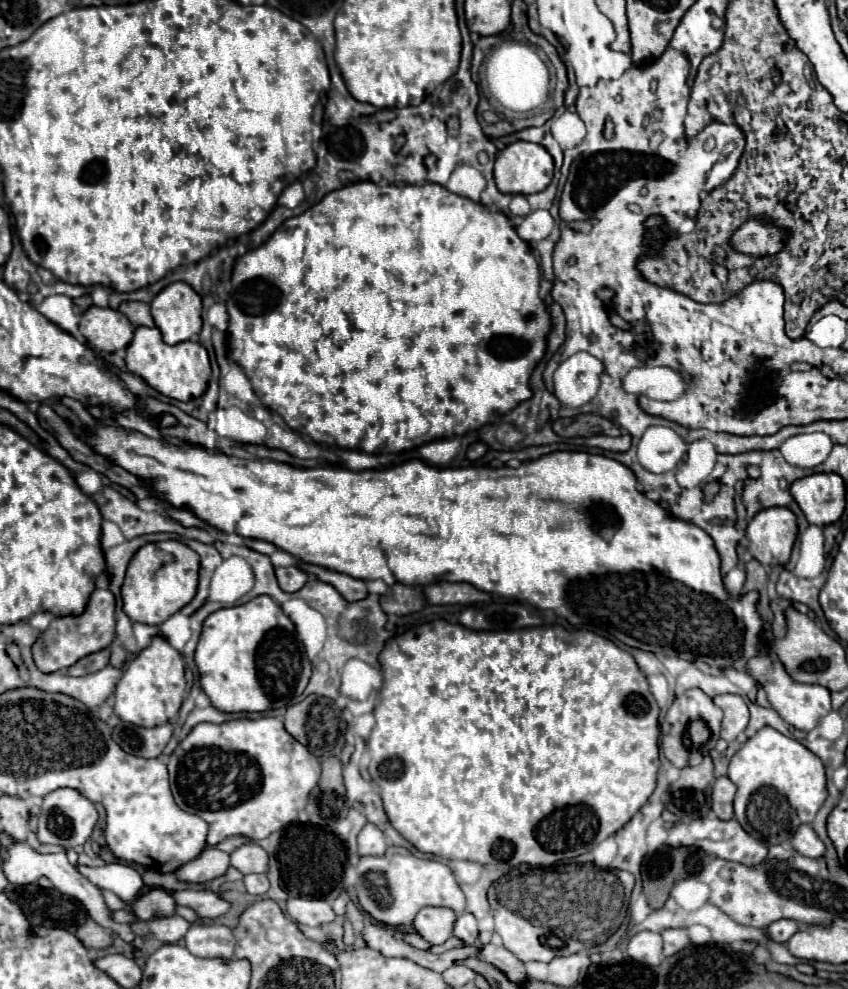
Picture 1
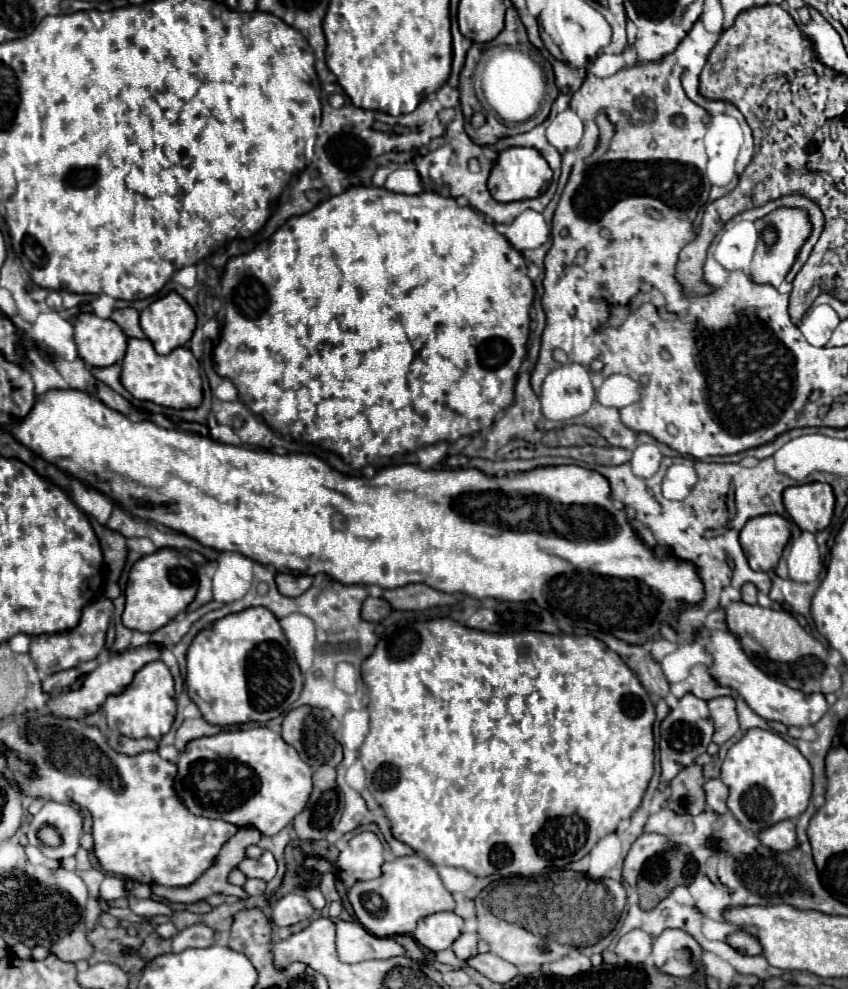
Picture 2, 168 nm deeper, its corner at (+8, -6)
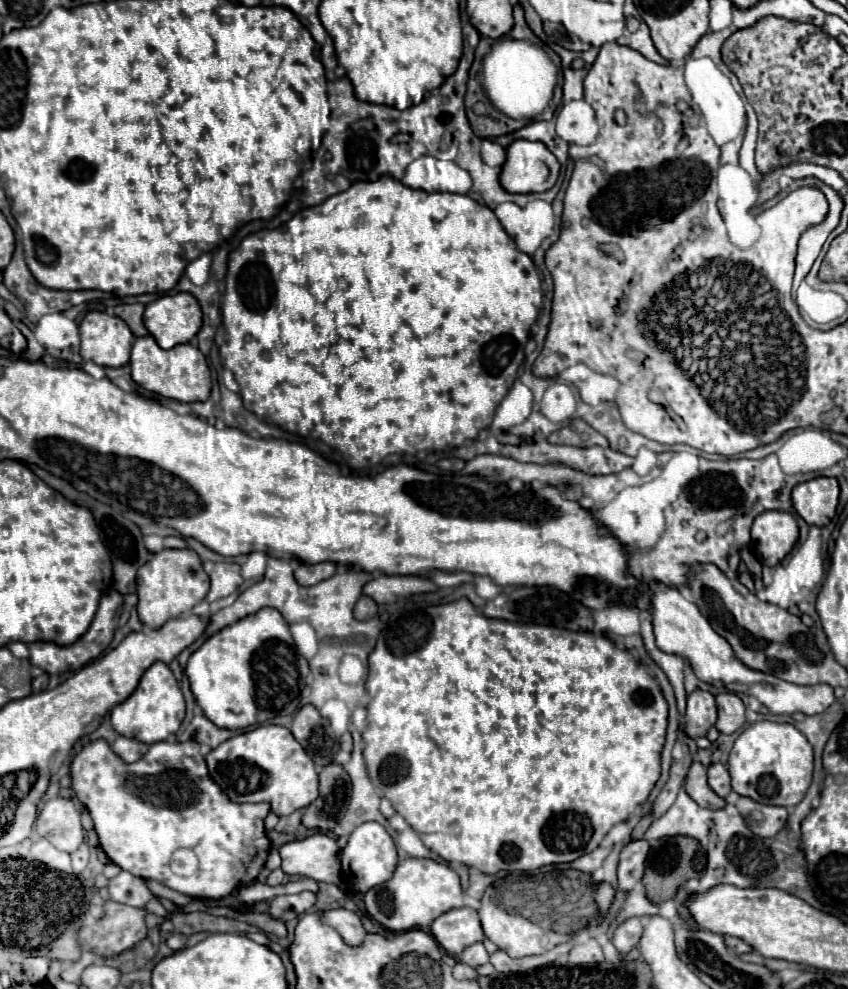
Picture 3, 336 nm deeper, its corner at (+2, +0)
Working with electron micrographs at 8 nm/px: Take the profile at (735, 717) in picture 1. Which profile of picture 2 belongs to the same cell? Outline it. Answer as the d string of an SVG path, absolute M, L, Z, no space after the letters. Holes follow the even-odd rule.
M730 696L708 700L710 716L714 720L714 742L722 746L738 732L738 716L736 716L736 702Z

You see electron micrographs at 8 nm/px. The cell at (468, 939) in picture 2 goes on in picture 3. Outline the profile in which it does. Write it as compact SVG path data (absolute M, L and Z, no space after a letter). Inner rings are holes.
M478 942L478 944L468 946L468 948L462 952L460 960L462 960L464 964L468 964L468 966L478 968L478 966L482 966L482 964L486 964L486 962L488 962L488 952L486 952L484 944L480 944L480 942Z

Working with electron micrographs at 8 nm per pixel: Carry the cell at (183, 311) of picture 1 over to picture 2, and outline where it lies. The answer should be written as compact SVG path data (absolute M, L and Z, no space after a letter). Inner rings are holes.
M168 292L140 312L140 324L154 350L170 354L174 348L190 342L196 328L196 314L180 294Z

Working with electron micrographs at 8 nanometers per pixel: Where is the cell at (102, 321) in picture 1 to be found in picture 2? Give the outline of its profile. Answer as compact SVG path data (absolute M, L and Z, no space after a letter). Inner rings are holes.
M80 314L74 322L74 342L78 354L90 366L112 366L120 362L126 354L126 334L112 320L102 320L96 314Z

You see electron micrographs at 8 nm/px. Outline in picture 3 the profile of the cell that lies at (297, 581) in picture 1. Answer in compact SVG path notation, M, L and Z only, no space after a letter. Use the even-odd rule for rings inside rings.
M320 562L320 564L312 564L312 566L300 564L294 574L302 586L312 586L312 584L318 584L318 582L330 578L336 572L336 568L338 568L338 564L334 564L334 562Z

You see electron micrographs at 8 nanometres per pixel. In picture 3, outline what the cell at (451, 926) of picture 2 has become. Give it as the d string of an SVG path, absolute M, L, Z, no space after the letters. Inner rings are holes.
M466 906L454 908L436 918L430 926L430 932L436 938L436 942L452 956L460 956L462 950L470 944L484 940L484 932L476 910Z

